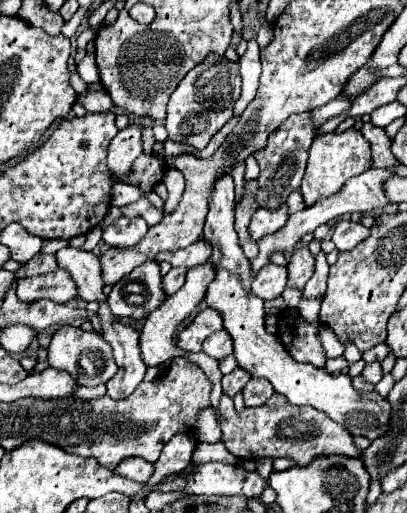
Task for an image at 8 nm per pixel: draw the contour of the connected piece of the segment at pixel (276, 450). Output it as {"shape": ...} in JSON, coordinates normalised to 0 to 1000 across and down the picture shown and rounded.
{"shape":[[[671,768],[646,791],[636,795],[602,795],[582,807],[572,795],[572,780],[563,772],[543,772],[538,799],[548,807],[543,838],[548,838],[548,865],[558,877],[582,889],[587,897],[636,897],[636,893],[715,893],[725,908],[759,908],[779,889],[857,889],[882,893],[887,881],[867,862],[867,850],[823,827],[803,807],[754,795],[710,788],[700,772]]]}

